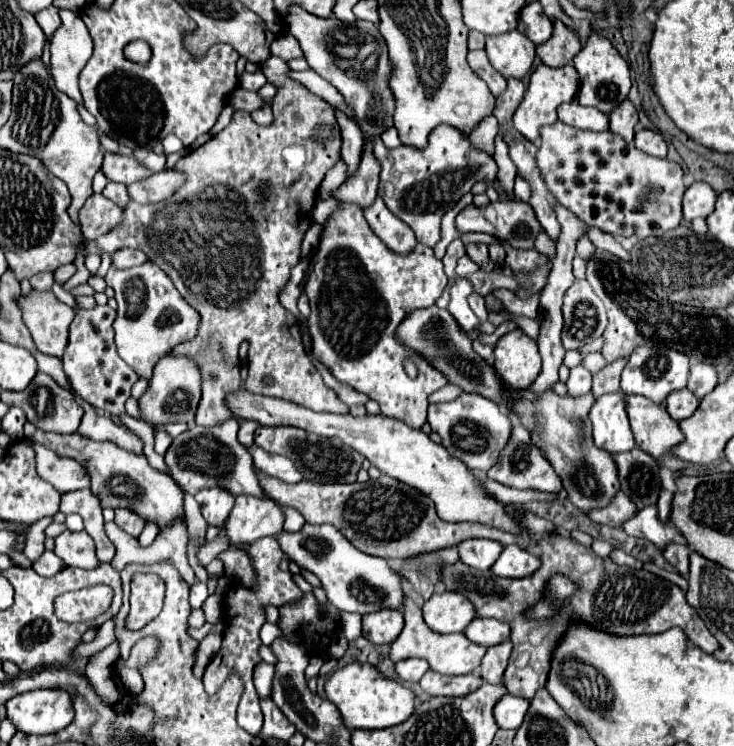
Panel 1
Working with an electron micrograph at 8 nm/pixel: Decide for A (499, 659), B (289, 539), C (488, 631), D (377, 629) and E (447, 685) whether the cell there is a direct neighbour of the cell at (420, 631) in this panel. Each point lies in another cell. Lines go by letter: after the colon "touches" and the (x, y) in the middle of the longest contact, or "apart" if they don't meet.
A: touches (481, 659)
B: touches (403, 601)
C: touches (474, 642)
D: touches (403, 626)
E: touches (452, 674)

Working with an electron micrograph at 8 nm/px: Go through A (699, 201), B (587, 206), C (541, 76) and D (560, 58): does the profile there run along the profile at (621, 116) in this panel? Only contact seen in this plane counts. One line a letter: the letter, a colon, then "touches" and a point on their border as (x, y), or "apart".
A: apart
B: touches (620, 136)
C: apart
D: apart

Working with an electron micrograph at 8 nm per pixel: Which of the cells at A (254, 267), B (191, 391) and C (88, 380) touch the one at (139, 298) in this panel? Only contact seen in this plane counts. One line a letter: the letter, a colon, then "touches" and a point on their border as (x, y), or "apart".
A: touches (183, 298)
B: touches (156, 364)
C: touches (117, 351)

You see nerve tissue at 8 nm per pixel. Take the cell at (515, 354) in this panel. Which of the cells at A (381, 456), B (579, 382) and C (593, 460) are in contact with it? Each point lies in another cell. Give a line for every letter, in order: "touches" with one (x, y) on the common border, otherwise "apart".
A: apart
B: apart
C: touches (515, 387)

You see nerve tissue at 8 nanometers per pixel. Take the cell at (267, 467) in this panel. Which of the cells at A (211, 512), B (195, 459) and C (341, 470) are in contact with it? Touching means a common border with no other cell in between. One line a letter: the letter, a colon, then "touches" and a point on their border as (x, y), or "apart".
A: apart
B: touches (251, 459)
C: touches (284, 455)

